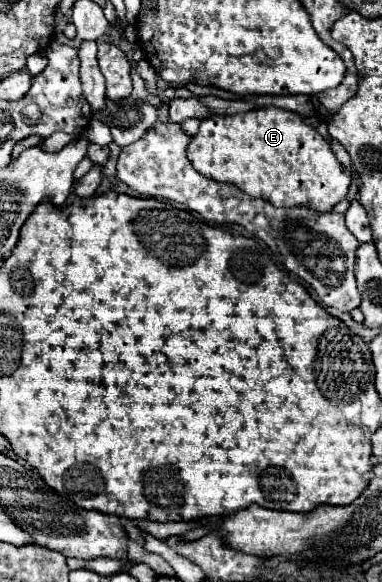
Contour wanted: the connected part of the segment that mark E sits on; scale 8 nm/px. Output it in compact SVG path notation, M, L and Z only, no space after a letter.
M278 107L202 121L188 145L188 159L200 175L232 183L252 197L268 199L274 207L308 207L326 213L346 197L352 183L350 171L340 165L326 139L296 113Z

